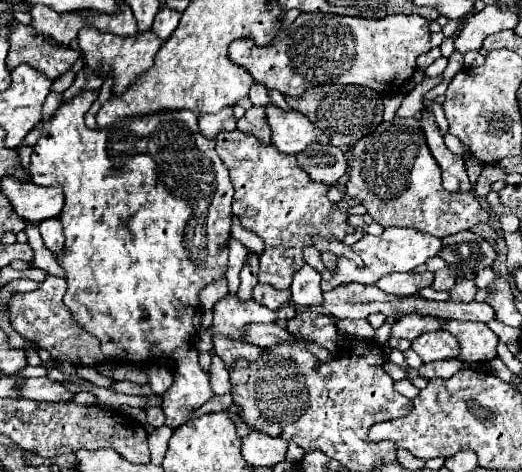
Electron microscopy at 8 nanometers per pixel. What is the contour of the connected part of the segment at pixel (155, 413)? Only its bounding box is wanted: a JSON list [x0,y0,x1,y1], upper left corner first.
[146,407,164,427]

